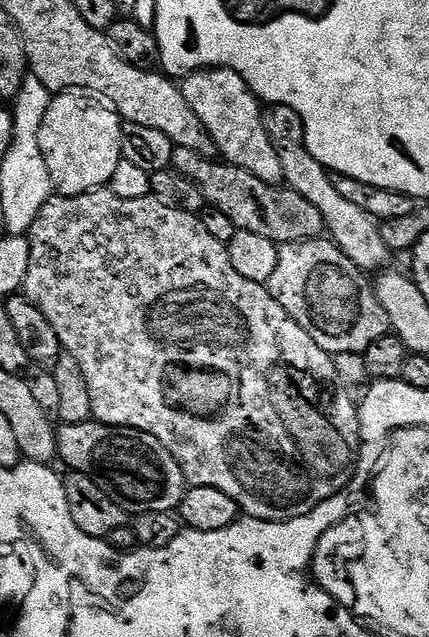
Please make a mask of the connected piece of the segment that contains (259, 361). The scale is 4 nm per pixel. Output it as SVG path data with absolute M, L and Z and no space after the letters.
M110 190L86 192L80 196L56 195L48 200L41 214L37 214L29 239L31 257L22 295L49 318L49 326L57 330L64 353L77 358L91 391L92 417L100 424L148 432L171 451L173 458L180 460L188 485L229 494L248 517L256 520L302 521L303 516L310 517L316 508L336 499L351 483L359 462L359 410L356 401L351 401L350 394L339 385L339 372L331 361L334 360L332 353L321 350L321 346L313 342L302 326L275 301L270 287L249 282L249 278L237 274L227 244L218 241L196 213L170 208L154 198L122 200Z

